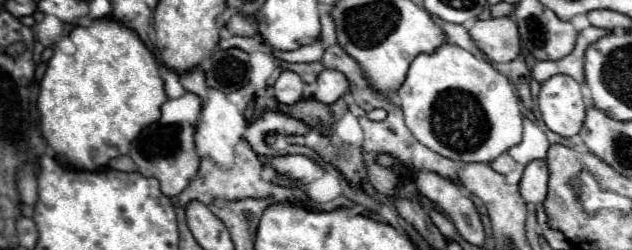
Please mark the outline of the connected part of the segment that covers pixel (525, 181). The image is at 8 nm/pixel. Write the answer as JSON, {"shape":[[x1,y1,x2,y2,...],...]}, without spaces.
{"shape":[[530,161,524,169,524,175,520,179,520,195,526,203,540,205,546,199,548,189,548,169,546,161]]}

